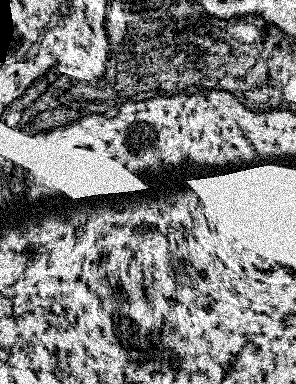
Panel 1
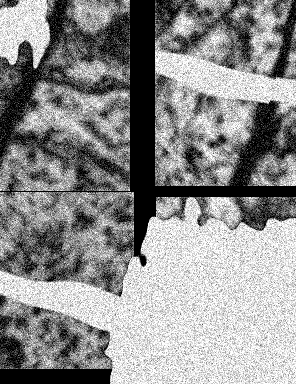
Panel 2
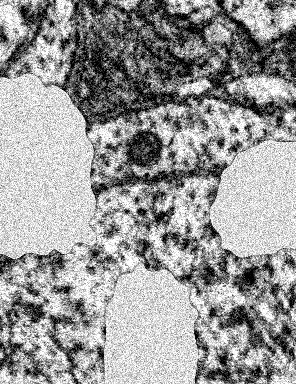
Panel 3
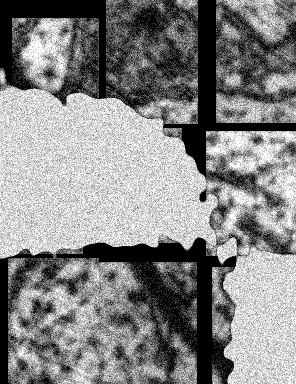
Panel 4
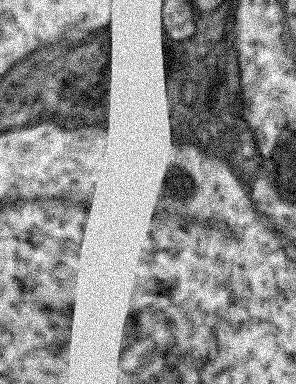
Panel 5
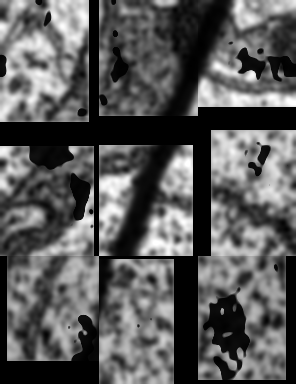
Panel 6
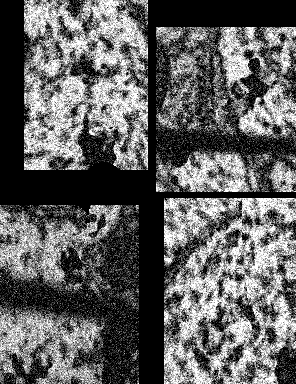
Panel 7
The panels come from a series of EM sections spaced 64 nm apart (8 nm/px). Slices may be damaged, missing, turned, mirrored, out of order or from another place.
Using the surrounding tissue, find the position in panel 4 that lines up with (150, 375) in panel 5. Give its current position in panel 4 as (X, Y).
(179, 353)

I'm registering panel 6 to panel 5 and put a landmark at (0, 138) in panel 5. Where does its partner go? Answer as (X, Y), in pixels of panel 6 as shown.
(225, 87)

